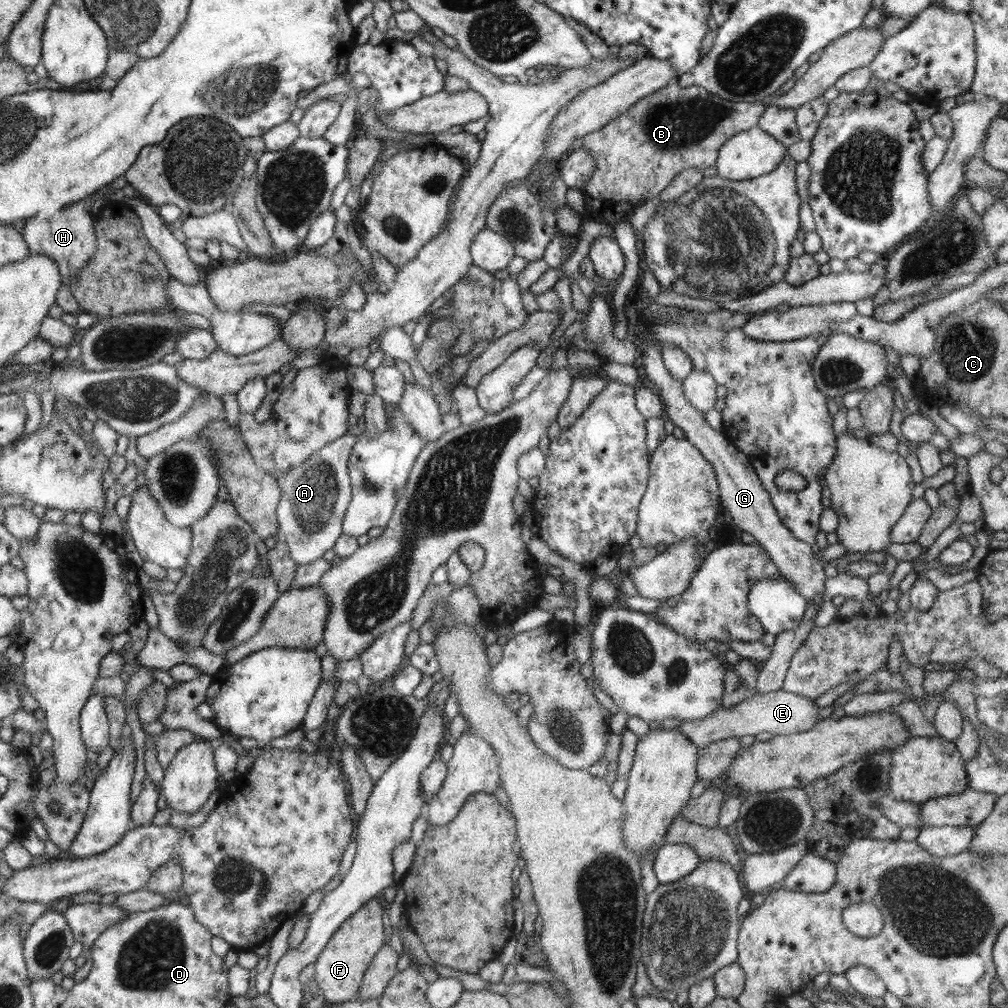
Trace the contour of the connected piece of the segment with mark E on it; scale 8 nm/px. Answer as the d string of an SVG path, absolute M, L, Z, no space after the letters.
M780 689L766 694L754 692L751 697L742 700L733 707L720 707L712 714L693 721L684 721L677 724L678 730L690 739L697 747L705 747L715 741L724 741L726 738L742 738L756 735L760 732L770 732L773 735L788 735L807 731L818 720L820 708L816 707L815 699L806 698L799 694Z

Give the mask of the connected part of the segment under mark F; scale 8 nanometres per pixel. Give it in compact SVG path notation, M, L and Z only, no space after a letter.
M375 898L366 906L352 914L342 926L334 932L315 960L315 978L327 1004L341 1004L356 999L364 980L366 969L384 945L384 929L388 927L386 911Z

